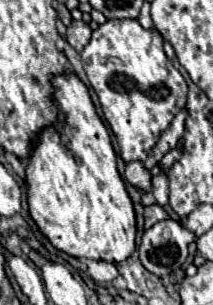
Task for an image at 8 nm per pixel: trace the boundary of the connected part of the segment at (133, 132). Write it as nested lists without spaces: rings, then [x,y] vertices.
[[[107,20],[81,52],[83,68],[99,96],[105,120],[109,122],[125,162],[145,160],[161,132],[175,114],[185,108],[185,78],[163,52],[163,38],[157,30],[143,30],[137,20]]]

